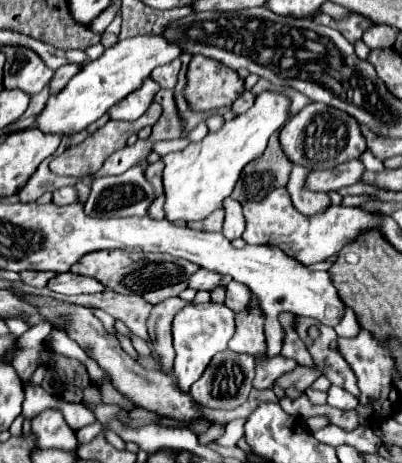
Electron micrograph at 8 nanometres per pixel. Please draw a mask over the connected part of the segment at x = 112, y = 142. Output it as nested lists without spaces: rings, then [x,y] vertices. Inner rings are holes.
[[[153,103],[153,105],[147,109],[147,113],[145,113],[143,117],[139,117],[137,121],[133,121],[133,123],[109,121],[109,123],[105,123],[101,129],[97,129],[93,135],[89,135],[83,143],[65,149],[59,157],[55,157],[55,159],[49,163],[49,169],[51,169],[53,173],[57,173],[57,175],[71,175],[71,177],[77,177],[77,179],[79,179],[79,177],[85,177],[85,175],[95,175],[95,173],[101,169],[101,165],[105,163],[105,159],[107,159],[109,155],[113,155],[115,151],[123,149],[123,147],[127,145],[127,139],[129,139],[133,133],[139,133],[145,125],[155,125],[155,121],[159,119],[159,115],[161,115],[161,105],[159,105],[159,103]]]

